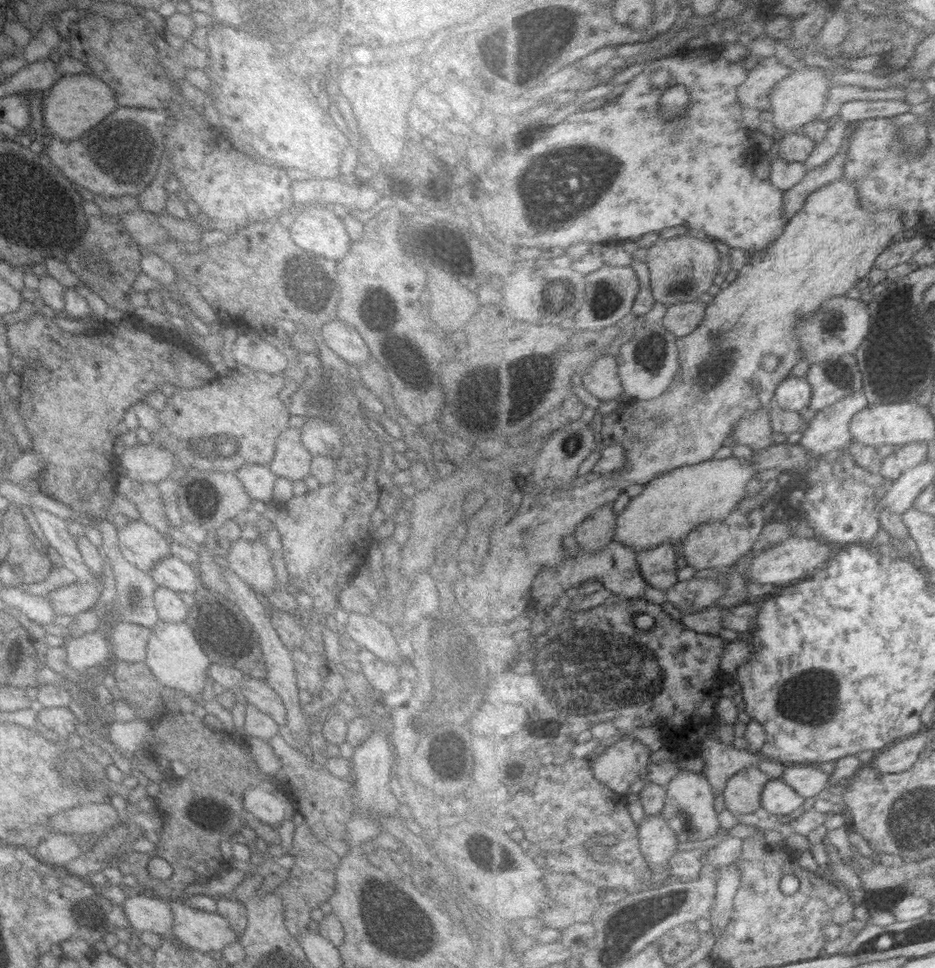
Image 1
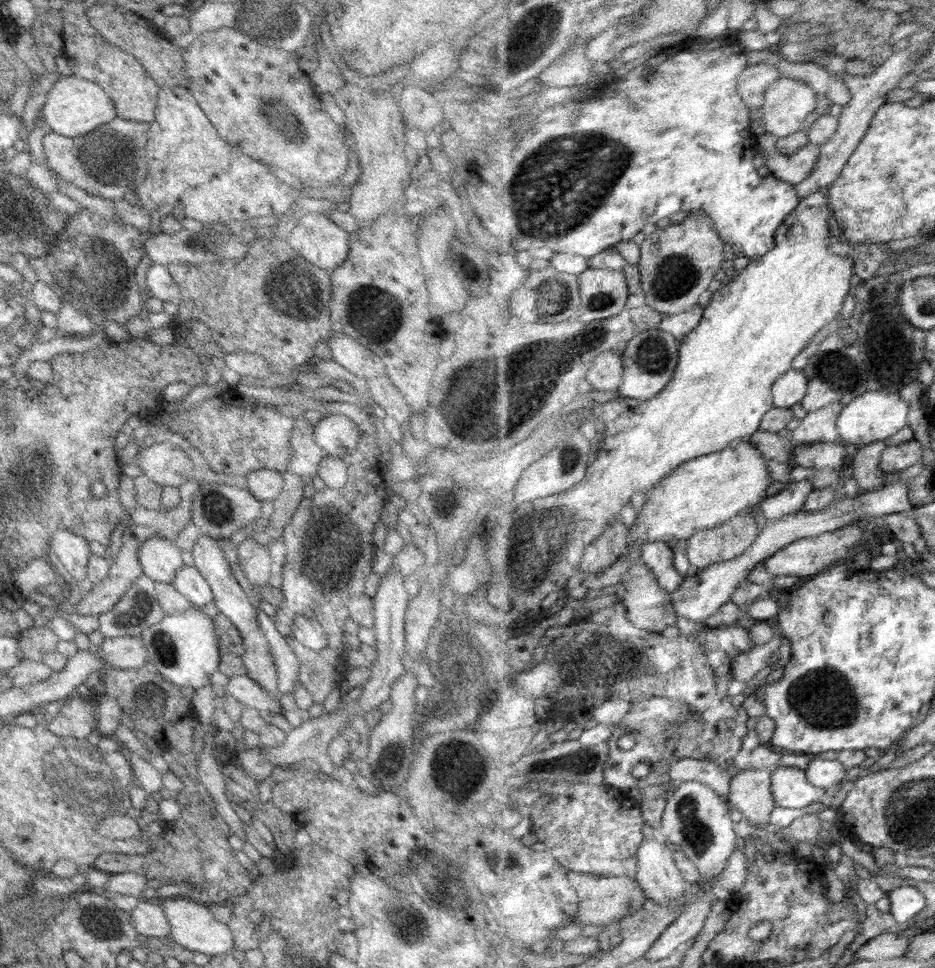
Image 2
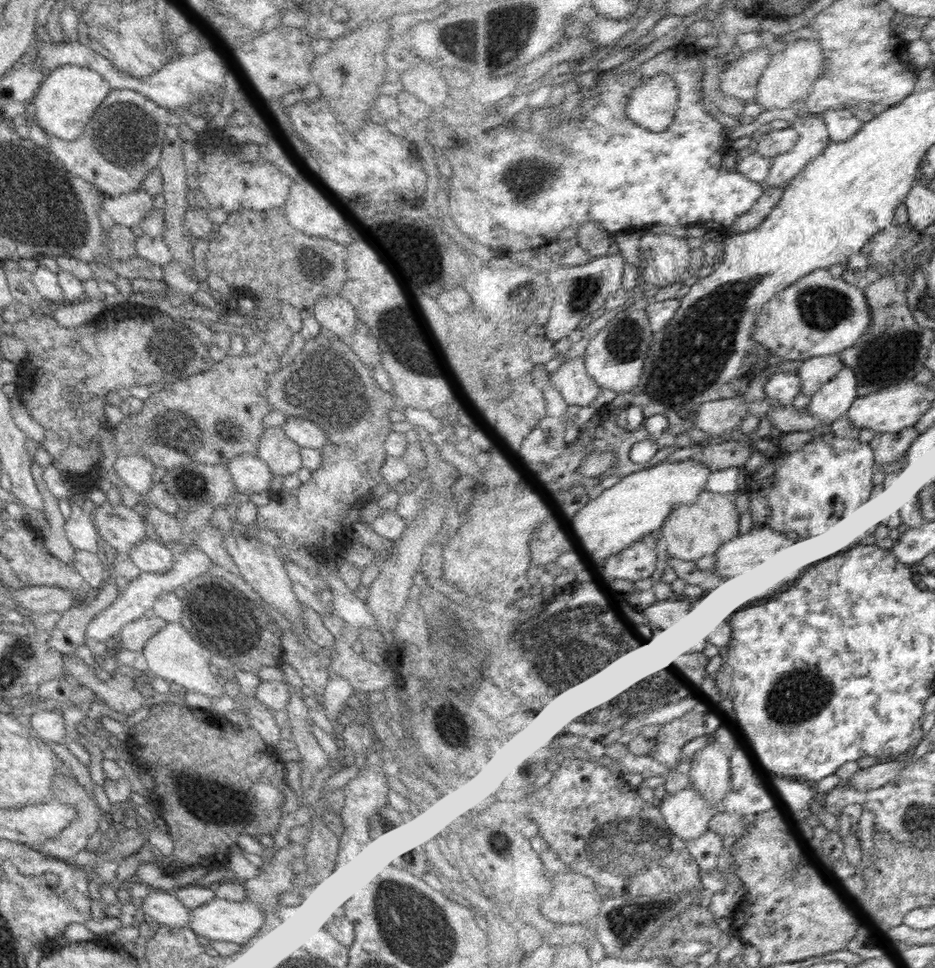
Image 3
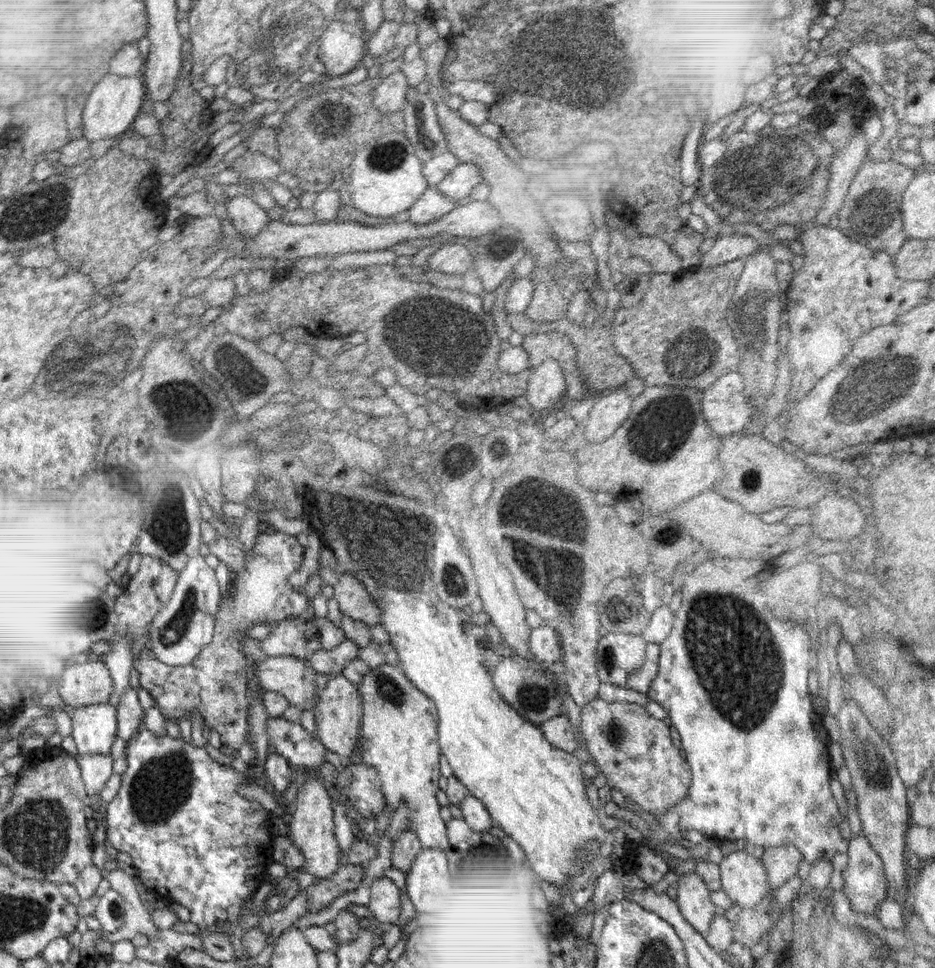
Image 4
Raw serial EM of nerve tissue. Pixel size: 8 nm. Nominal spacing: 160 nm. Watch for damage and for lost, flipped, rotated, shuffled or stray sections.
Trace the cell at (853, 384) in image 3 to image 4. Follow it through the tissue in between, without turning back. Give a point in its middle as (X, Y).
(398, 724)

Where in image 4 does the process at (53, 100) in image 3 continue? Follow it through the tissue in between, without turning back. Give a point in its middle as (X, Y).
(930, 201)

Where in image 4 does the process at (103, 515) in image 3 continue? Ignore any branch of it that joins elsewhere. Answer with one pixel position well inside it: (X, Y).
(456, 183)

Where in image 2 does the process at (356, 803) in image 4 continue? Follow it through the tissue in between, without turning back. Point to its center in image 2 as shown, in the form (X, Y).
(791, 501)

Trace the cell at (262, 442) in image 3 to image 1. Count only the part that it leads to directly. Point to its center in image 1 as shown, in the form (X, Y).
(291, 461)

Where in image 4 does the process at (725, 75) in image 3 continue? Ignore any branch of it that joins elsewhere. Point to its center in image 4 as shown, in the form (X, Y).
(780, 865)

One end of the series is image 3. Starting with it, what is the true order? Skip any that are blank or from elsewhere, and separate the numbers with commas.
3, 1, 2, 4

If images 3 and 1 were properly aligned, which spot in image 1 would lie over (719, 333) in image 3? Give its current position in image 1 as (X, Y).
(739, 339)

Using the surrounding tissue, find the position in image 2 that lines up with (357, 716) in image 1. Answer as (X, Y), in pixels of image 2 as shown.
(361, 718)

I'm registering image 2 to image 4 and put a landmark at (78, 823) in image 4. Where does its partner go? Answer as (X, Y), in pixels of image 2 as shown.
(893, 776)

